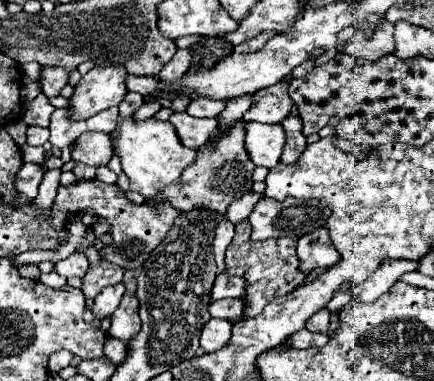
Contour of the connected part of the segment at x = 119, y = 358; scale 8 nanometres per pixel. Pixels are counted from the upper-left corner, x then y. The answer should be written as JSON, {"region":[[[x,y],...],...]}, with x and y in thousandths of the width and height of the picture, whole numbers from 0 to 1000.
{"region":[[[249,890],[244,895],[244,937],[263,953],[263,958],[276,958],[286,942],[290,942],[290,932],[295,932],[295,911],[281,900],[281,895],[267,895],[267,890]]]}

